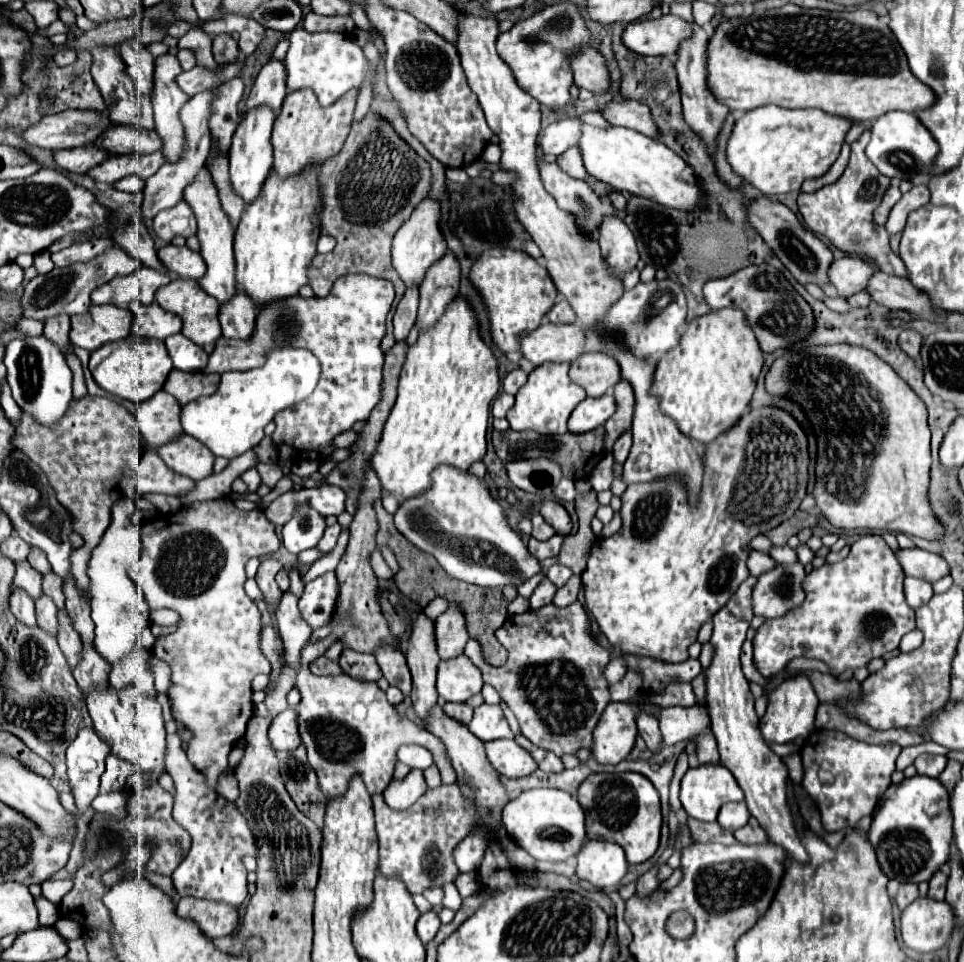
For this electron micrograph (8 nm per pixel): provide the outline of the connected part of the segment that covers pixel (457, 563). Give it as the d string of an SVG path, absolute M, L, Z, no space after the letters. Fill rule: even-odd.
M449 465L437 467L433 471L433 487L425 495L419 495L419 497L413 497L401 503L401 507L395 513L395 527L415 547L433 555L439 561L439 565L447 571L447 575L451 575L453 579L465 581L465 583L473 583L479 587L497 587L497 585L507 585L507 583L519 585L521 581L541 571L539 561L527 551L527 547L521 541L521 535L509 527L503 515L501 503L493 497L487 483L465 471L449 467ZM503 559L509 561L509 566L503 565L499 569Z

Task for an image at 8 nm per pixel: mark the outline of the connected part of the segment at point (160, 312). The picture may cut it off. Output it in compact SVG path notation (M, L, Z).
M133 301L129 305L133 313L133 327L131 333L137 337L155 337L165 339L169 335L175 335L181 331L181 319L165 309L161 309L155 301L151 305L143 305Z

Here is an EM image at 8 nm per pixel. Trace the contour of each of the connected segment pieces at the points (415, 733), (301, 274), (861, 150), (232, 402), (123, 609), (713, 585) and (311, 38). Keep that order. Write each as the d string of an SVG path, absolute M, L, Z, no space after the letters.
M289 591L283 593L279 605L277 627L285 645L285 661L291 669L295 669L295 689L299 689L301 693L301 701L297 705L299 735L327 801L345 795L353 775L359 775L363 779L371 795L383 793L393 777L393 767L397 761L395 751L403 743L417 743L427 747L433 753L441 777L455 777L455 771L449 767L449 759L445 757L441 741L427 729L421 729L417 723L409 719L399 719L395 707L387 701L385 693L377 687L377 683L359 681L345 673L335 677L317 677L311 673L309 665L301 661L301 649L305 647L305 643L309 643L313 631L301 619L297 609L297 597Z
M313 171L289 179L279 179L271 173L261 195L245 207L235 231L235 279L237 289L247 295L255 307L299 295L299 289L309 283L309 267L317 255L319 211L321 199Z
M863 131L861 137L855 143L851 143L849 165L843 171L843 175L835 183L825 185L815 193L801 193L797 199L799 211L807 227L815 235L829 239L845 255L867 257L881 271L887 271L889 275L897 275L897 277L907 277L905 263L889 247L889 233L879 231L877 225L873 223L873 211L881 203L883 193L891 185L891 179L881 175L881 171L877 171L877 167L869 163L869 159L865 157L867 143L869 143L869 131Z
M295 347L273 349L259 369L221 374L219 389L213 395L195 399L181 409L181 427L187 435L207 445L215 457L235 459L261 443L263 429L273 421L275 413L307 399L315 391L319 375L321 365L311 351Z
M129 498L117 501L111 510L111 523L105 531L97 549L93 549L89 559L89 579L91 579L91 617L95 621L95 649L99 655L113 665L125 659L137 647L137 637L141 627L151 621L151 607L145 603L145 597L137 593L137 587L127 575L128 562L136 562L142 551L141 535L130 522L130 516L136 510Z
M755 409L749 411L747 415L741 417L741 421L731 427L725 435L719 435L713 443L707 445L705 451L705 477L703 477L703 491L701 491L701 499L697 505L689 505L687 501L687 493L685 489L679 485L677 479L657 479L651 483L635 483L629 485L627 491L621 495L623 507L621 507L621 519L623 519L623 527L621 531L617 531L615 535L607 537L607 539L599 539L595 541L595 545L591 547L589 559L587 559L587 569L581 575L581 583L583 583L583 593L585 593L585 609L591 613L591 617L597 621L599 631L607 637L607 641L611 643L613 649L621 651L621 653L631 653L631 655L643 655L643 657L651 657L651 659L659 659L665 663L679 663L685 661L689 657L687 649L691 643L697 641L697 633L699 627L709 621L727 601L729 597L735 593L735 589L739 587L739 583L743 579L749 577L749 571L745 571L745 555L749 555L749 541L759 535L765 533L773 527L777 527L777 523L783 523L785 519L789 519L797 509L799 503L803 501L803 497L807 495L807 467L809 467L809 453L807 453L807 439L803 429L799 427L799 423L789 417L787 413L779 411L779 409Z
M295 27L289 35L289 51L283 63L287 71L287 93L311 89L323 107L337 103L337 99L347 95L351 89L359 93L363 89L365 77L371 81L371 87L375 87L379 77L379 69L369 63L369 59L363 55L363 49L349 35L331 31L309 33L303 27Z

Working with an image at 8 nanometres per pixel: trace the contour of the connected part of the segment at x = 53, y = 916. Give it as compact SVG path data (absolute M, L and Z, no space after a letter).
M35 897L35 907L37 907L37 911L39 911L39 923L43 925L43 927L51 927L51 925L55 925L55 921L61 917L59 915L59 909L57 909L57 905L53 905L47 897Z

